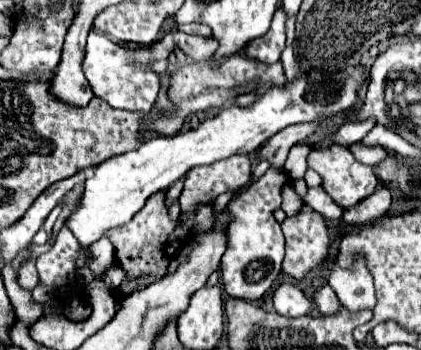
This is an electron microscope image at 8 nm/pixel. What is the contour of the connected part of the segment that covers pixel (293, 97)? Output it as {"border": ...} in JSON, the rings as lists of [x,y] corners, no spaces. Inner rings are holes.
{"border":[[[363,63],[339,71],[335,75],[321,75],[317,71],[309,75],[297,75],[289,89],[273,87],[265,91],[249,107],[225,107],[219,115],[203,121],[197,129],[177,133],[173,137],[159,135],[145,141],[139,149],[115,155],[99,167],[95,175],[85,181],[83,197],[77,209],[65,219],[65,227],[77,237],[83,247],[89,247],[101,239],[109,229],[121,227],[133,219],[137,211],[143,209],[145,201],[157,193],[169,189],[177,179],[181,179],[195,165],[211,165],[215,161],[227,159],[231,155],[247,155],[267,143],[277,131],[293,123],[313,121],[317,117],[331,119],[339,113],[349,111],[355,105],[357,89],[363,83]]]}

